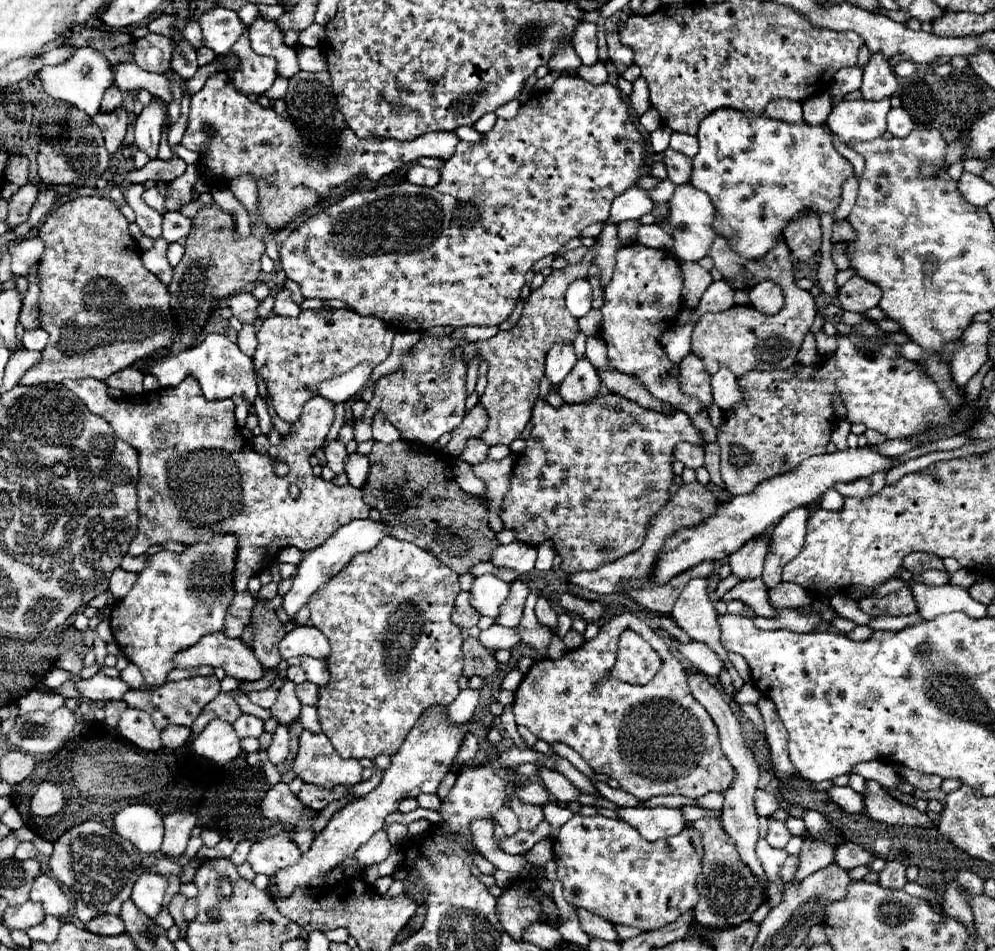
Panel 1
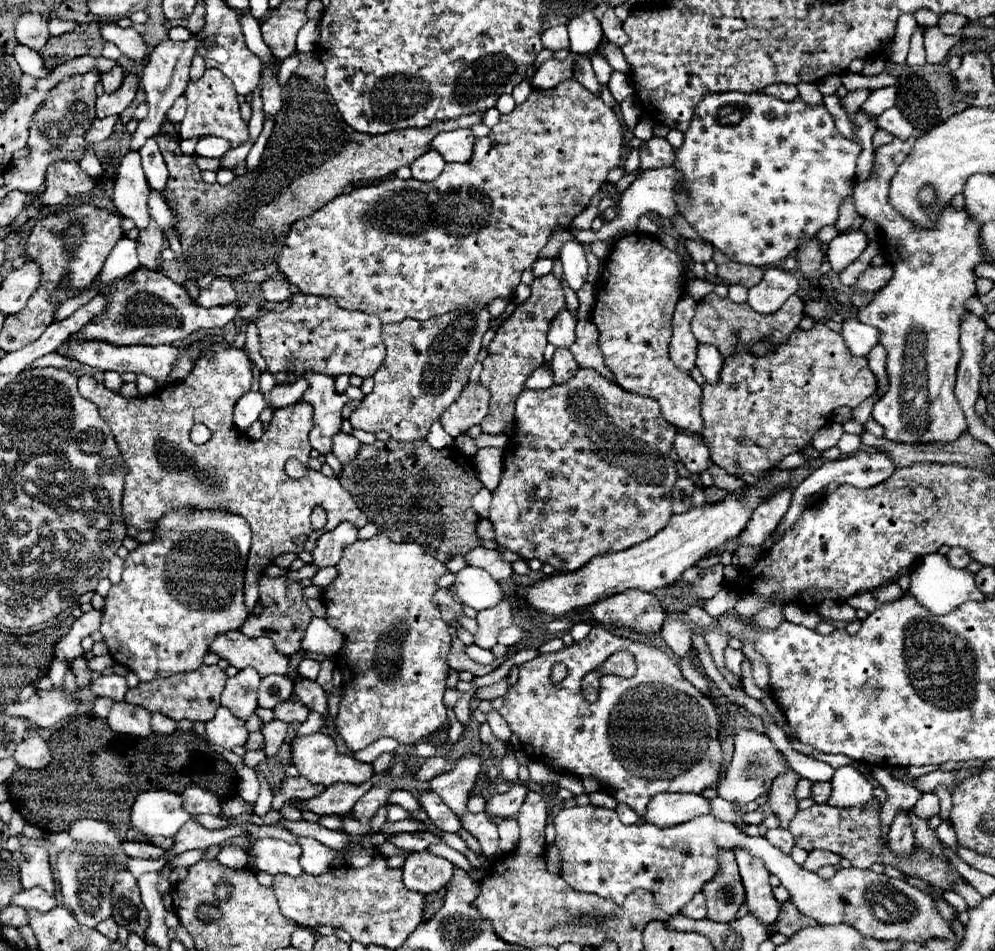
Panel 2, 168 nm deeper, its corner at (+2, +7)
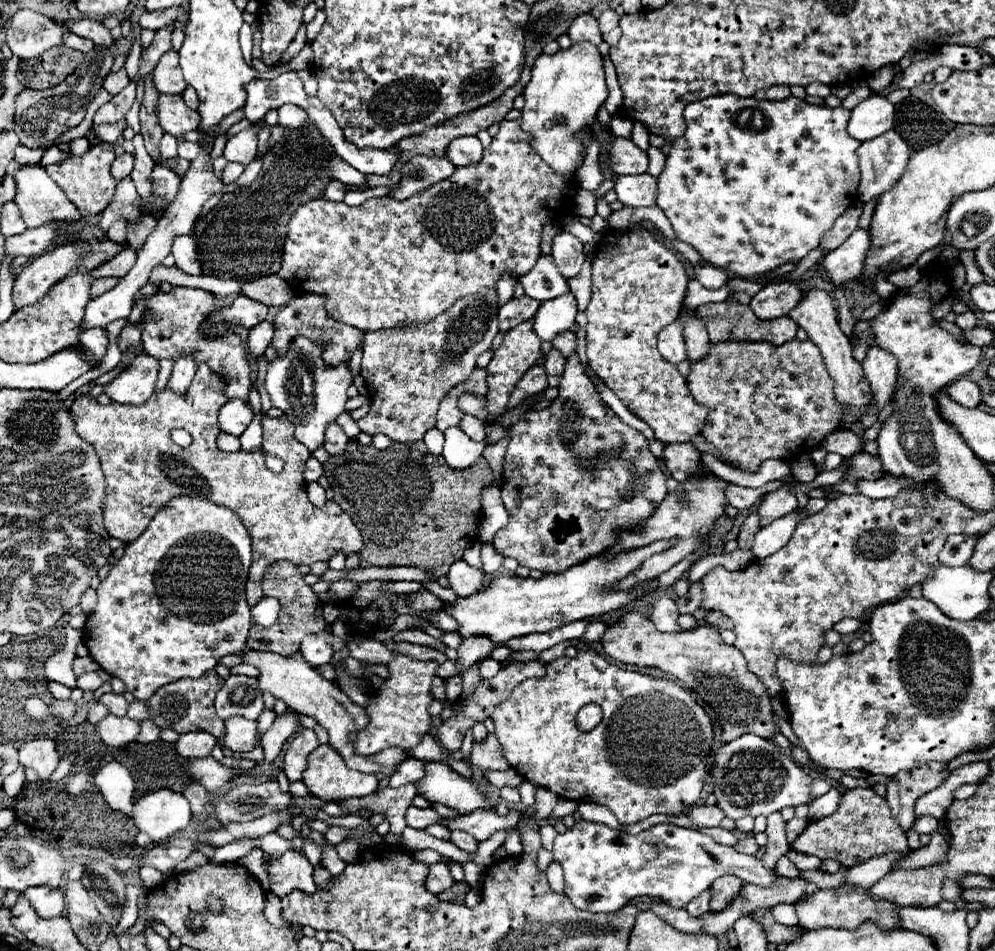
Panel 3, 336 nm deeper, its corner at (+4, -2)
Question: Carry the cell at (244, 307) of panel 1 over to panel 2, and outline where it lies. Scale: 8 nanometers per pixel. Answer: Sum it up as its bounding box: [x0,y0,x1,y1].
[190,278,238,306]

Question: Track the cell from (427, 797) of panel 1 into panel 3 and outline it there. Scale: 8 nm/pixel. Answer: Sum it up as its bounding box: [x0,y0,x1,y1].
[450,831,476,853]

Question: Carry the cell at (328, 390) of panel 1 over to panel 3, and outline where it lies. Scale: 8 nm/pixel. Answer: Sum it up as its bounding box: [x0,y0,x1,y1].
[218,399,256,435]

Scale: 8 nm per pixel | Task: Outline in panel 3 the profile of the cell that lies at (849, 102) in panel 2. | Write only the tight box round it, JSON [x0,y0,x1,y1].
[656,95,860,277]

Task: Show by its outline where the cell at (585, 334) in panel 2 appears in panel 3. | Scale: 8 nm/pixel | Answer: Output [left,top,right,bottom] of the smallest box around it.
[552,331,578,357]

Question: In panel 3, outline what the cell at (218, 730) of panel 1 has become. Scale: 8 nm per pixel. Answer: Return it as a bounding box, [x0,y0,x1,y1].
[222,717,256,753]

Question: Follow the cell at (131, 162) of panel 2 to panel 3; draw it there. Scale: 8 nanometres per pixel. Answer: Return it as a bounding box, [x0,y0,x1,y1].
[100,177,142,229]

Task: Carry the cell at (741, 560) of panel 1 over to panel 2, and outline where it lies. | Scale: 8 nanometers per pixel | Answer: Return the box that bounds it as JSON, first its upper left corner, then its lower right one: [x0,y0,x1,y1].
[738,488,792,546]

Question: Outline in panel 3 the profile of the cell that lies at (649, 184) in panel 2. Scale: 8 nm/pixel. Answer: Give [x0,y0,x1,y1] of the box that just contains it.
[614,173,656,207]

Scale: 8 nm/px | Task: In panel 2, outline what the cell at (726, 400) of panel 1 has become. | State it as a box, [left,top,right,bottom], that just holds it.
[696,344,722,382]

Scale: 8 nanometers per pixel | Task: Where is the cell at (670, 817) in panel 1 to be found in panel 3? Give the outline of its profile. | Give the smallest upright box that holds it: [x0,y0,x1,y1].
[684,805,724,827]

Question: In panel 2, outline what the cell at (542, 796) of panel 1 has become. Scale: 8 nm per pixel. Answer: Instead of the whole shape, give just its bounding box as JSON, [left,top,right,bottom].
[484,782,528,818]

